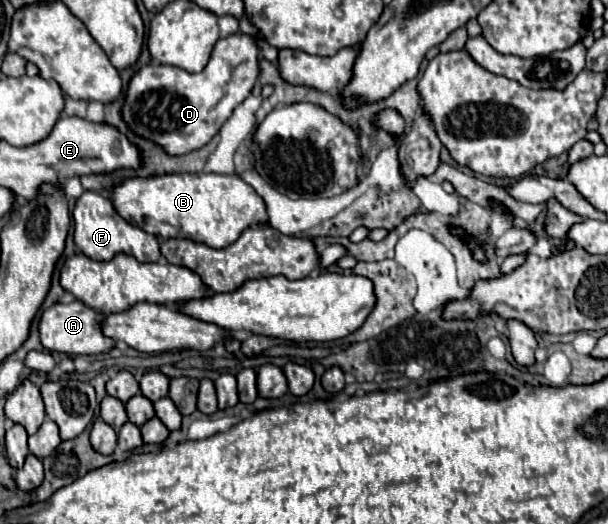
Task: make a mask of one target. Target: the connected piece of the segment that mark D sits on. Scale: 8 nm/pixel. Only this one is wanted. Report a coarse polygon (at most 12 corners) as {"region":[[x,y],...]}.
{"region":[[257,39],[201,73],[147,65],[123,119],[169,155],[207,145],[259,77]]}

